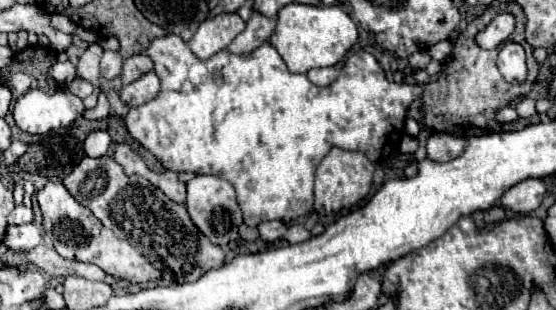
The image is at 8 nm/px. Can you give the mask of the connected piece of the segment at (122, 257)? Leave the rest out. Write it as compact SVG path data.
M47 182L45 188L37 192L37 200L43 214L43 228L51 236L53 248L63 258L91 262L107 274L127 280L131 284L151 282L161 276L127 240L119 240L109 228L101 224L101 220L97 220L85 206L81 206L61 182Z

